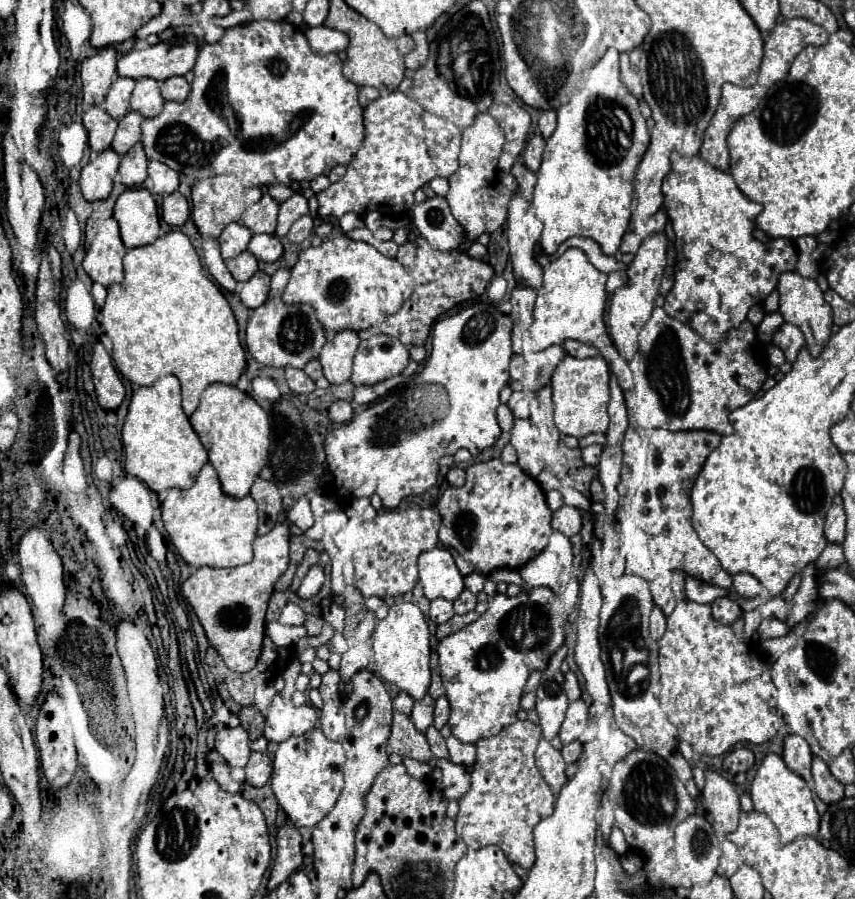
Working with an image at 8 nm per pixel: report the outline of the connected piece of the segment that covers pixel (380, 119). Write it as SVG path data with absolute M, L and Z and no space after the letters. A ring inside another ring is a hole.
M393 89L387 95L377 97L369 107L363 109L363 129L365 139L353 155L351 163L347 165L345 175L317 195L319 217L339 219L345 213L365 215L369 211L381 211L385 215L393 215L393 219L407 217L415 205L413 195L419 187L427 185L433 177L451 177L459 167L457 157L461 147L461 129L439 115L427 113L415 99L407 97L399 89Z

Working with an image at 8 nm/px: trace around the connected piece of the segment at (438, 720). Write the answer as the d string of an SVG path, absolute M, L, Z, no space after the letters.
M439 697L435 701L435 723L433 725L437 729L441 729L447 723L447 719L449 719L449 701L447 701L447 697Z

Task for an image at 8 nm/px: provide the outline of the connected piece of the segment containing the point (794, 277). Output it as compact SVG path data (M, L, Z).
M787 271L787 273L781 273L779 283L777 283L777 291L779 291L779 297L781 297L779 299L779 313L783 315L783 319L787 323L797 325L803 331L803 335L807 337L809 343L817 343L819 347L823 347L829 339L829 333L831 333L833 309L825 301L823 291L815 283L815 279L807 279L803 275L799 275L797 271Z

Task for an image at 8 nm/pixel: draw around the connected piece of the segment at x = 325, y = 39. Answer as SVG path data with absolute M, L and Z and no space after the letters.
M321 25L321 27L309 27L305 31L305 37L309 39L309 45L317 53L333 53L343 51L349 45L349 37L343 31L337 31L333 27Z

